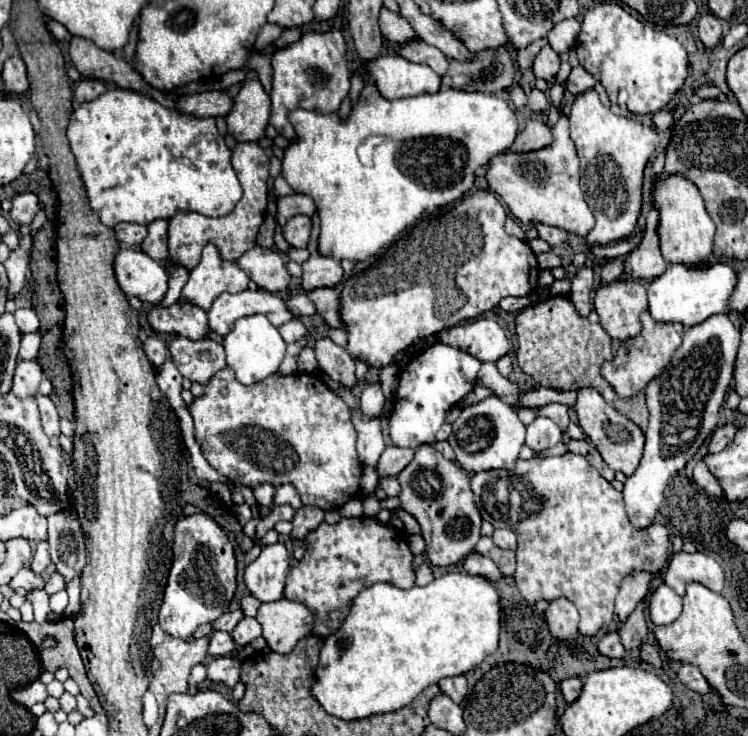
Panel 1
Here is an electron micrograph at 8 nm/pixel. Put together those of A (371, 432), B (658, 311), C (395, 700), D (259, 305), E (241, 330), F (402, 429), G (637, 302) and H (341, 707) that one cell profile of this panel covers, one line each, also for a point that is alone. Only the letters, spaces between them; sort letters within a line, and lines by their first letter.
A
B
C H
D
E
F
G

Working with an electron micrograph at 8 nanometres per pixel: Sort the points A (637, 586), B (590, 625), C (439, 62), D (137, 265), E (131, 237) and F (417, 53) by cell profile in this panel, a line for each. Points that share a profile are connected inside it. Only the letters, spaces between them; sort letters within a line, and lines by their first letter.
A
B
C F
D
E

